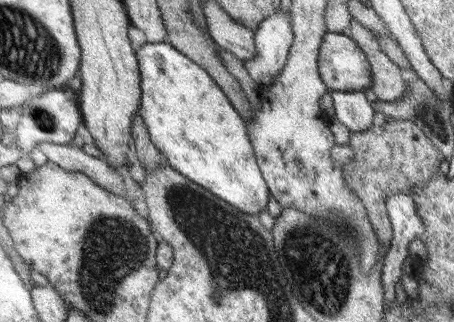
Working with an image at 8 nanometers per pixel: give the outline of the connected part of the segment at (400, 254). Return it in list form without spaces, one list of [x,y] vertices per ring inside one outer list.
[[[396,194],[388,199],[389,218],[393,224],[393,243],[383,264],[382,282],[384,283],[384,300],[395,300],[394,286],[400,280],[402,263],[409,254],[408,247],[414,239],[425,236],[426,227],[418,216],[416,204],[410,195]]]

